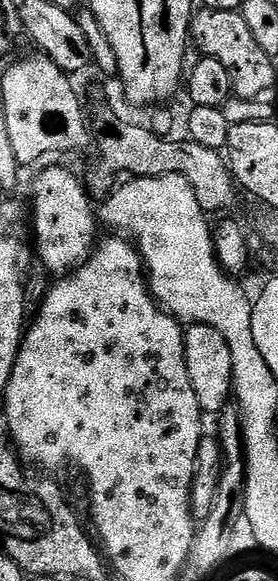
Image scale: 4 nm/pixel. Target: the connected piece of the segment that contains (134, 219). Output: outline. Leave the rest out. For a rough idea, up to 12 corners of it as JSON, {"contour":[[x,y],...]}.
{"contour":[[130,177],[100,217],[136,246],[167,313],[226,309],[188,179]]}

